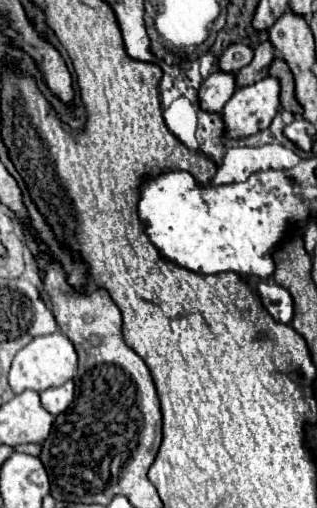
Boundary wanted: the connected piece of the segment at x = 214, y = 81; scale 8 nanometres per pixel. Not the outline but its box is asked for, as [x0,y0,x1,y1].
[199,69,237,111]

